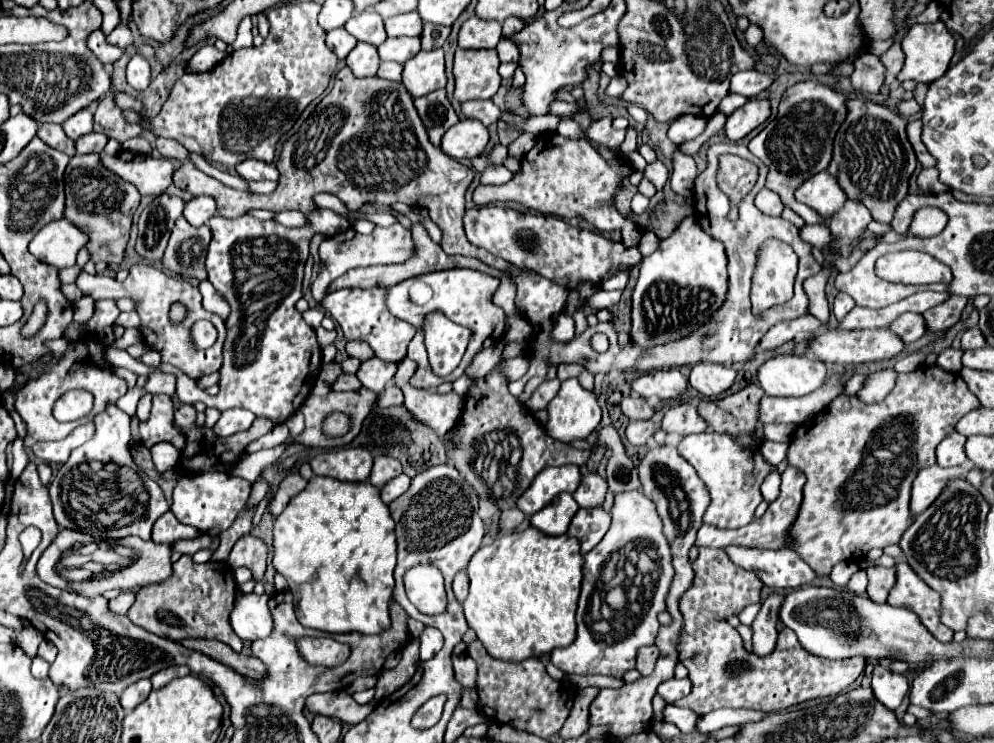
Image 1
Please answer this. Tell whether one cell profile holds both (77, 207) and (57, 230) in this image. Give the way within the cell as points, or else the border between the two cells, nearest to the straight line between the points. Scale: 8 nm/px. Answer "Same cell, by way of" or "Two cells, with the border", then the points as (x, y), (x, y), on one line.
Two cells, with the border (63, 218), (77, 225), (80, 231), (88, 235), (89, 241), (85, 247)

